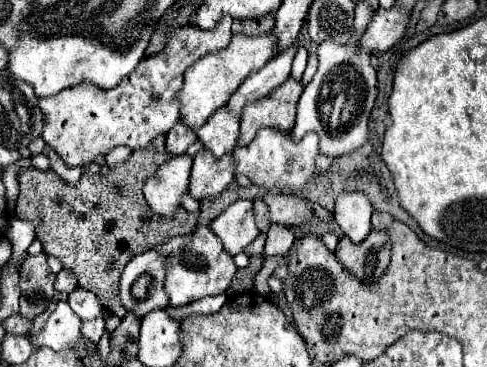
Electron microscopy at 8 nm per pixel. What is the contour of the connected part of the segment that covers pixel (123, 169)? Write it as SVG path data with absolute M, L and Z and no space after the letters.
M158 136L146 148L134 150L126 162L110 168L108 174L82 174L82 178L74 186L66 184L52 170L42 172L36 168L26 168L18 174L20 196L16 204L16 216L20 220L30 220L36 226L36 238L42 242L44 254L56 256L66 270L76 274L80 288L94 292L100 298L100 304L120 318L124 318L126 312L118 298L118 282L120 282L120 274L124 266L128 264L128 260L132 260L136 254L150 250L156 244L164 244L162 240L172 240L176 236L190 234L196 228L198 212L186 212L180 208L172 216L160 216L148 208L142 196L144 182L158 170L160 164L164 164L170 158L170 154L164 148L164 142L166 142L166 136Z

